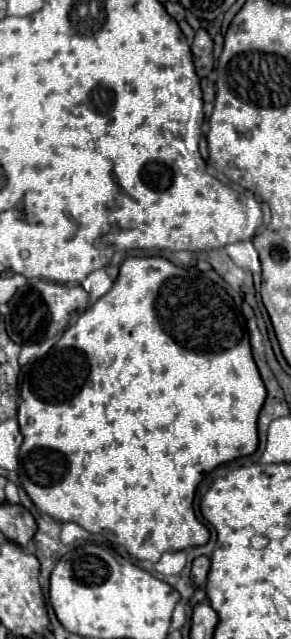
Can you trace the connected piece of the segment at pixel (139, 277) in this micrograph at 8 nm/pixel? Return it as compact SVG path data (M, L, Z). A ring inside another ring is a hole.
M128 257L128 259L124 259L124 263L122 263L122 267L120 267L120 273L118 273L118 279L114 281L110 293L106 293L106 297L100 297L92 307L88 307L88 309L78 317L78 321L76 321L74 325L70 325L70 327L64 331L64 335L54 343L54 347L48 351L48 355L46 355L44 359L36 361L36 363L30 367L30 371L28 371L26 377L24 377L24 387L26 387L26 391L22 391L22 403L20 403L20 407L18 407L20 431L22 431L22 435L24 435L24 443L22 443L20 453L18 453L20 471L22 471L22 477L30 477L30 483L22 483L24 491L26 491L28 497L34 501L34 505L36 505L42 513L50 515L54 521L60 521L60 523L74 521L74 523L82 525L86 531L90 531L90 533L101 533L107 539L108 546L125 559L132 560L131 562L138 560L156 563L162 553L168 553L168 551L182 551L182 549L186 549L186 547L204 545L204 543L208 541L210 533L208 533L208 529L196 519L194 509L192 509L194 491L196 491L198 483L204 479L204 475L210 473L214 467L238 459L238 457L252 455L252 453L256 451L256 447L258 447L256 421L258 421L258 413L260 413L260 409L262 409L262 401L266 399L266 389L264 389L262 377L260 377L260 373L258 373L258 369L256 369L256 363L254 363L254 359L252 359L250 337L248 335L248 329L246 329L246 321L244 321L242 313L236 309L232 297L230 297L222 287L218 289L218 285L212 283L212 281L210 281L208 277L204 277L202 273L196 273L196 271L190 271L190 269L180 269L180 267L176 267L174 263L170 263L170 261L164 259L164 257ZM206 393L210 393L210 405L202 405L202 401L194 401L194 397L206 397Z

